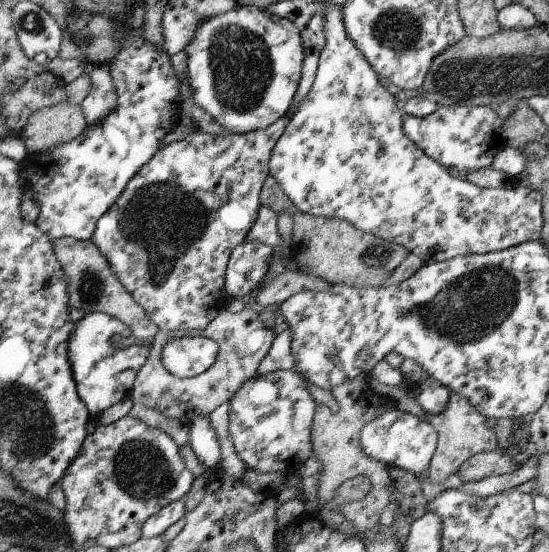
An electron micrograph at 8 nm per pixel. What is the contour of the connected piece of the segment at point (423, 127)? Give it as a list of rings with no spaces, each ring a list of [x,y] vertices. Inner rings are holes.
[[[440,106],[426,117],[406,116],[405,132],[431,158],[454,175],[490,168],[494,159],[506,147],[504,119],[490,106]]]

